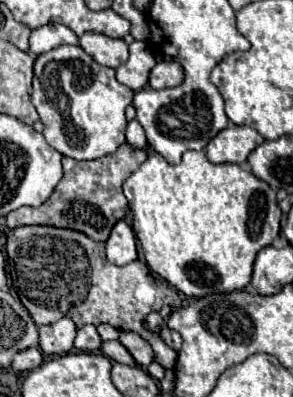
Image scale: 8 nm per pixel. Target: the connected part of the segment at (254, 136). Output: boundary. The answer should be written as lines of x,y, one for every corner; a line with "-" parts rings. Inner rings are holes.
230,124
214,140
210,140
206,146
206,156
214,164
242,164
260,142
262,138
254,128

